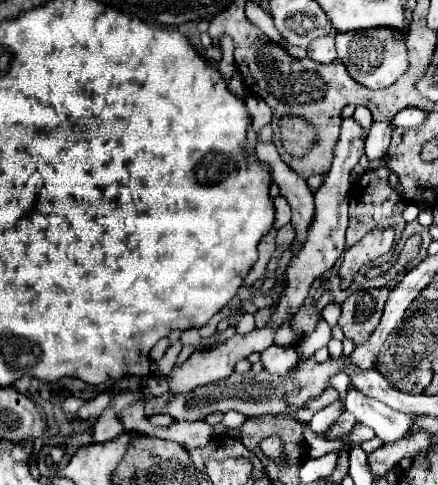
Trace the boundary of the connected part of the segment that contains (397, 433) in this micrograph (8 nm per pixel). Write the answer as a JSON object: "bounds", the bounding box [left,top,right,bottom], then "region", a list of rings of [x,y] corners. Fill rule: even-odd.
{"bounds":[346,389,415,444],"region":[[[356,389],[347,392],[346,407],[351,414],[357,416],[359,424],[371,426],[385,444],[397,442],[401,436],[405,436],[409,424],[415,418],[415,414],[405,416],[403,412],[391,410],[383,402],[377,402]]]}

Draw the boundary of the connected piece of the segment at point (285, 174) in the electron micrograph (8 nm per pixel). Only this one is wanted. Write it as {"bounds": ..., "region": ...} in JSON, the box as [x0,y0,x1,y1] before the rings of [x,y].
{"bounds":[257,142,315,254],"region":[[[261,142],[261,148],[257,148],[257,158],[261,162],[267,162],[271,166],[271,176],[273,176],[273,182],[279,184],[281,188],[281,194],[289,200],[291,204],[291,210],[293,210],[293,218],[291,218],[291,224],[295,228],[295,240],[293,240],[293,246],[291,246],[291,252],[297,254],[303,244],[305,244],[305,238],[307,238],[307,230],[311,226],[311,220],[315,216],[315,198],[313,198],[313,192],[309,190],[307,182],[297,176],[283,160],[281,156],[277,154],[275,146],[269,144],[269,142]]]}

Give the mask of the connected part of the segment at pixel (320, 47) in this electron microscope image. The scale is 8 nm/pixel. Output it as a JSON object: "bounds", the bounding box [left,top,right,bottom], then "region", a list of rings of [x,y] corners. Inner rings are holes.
{"bounds":[307,30,337,64],"region":[[[331,30],[327,36],[313,40],[313,42],[307,46],[307,56],[309,56],[311,60],[315,60],[315,62],[321,62],[321,64],[333,62],[333,60],[337,58],[335,34],[337,34],[337,30]]]}

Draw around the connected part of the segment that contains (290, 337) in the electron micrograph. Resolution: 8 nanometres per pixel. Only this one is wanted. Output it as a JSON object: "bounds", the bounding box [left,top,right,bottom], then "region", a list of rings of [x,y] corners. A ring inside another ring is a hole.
{"bounds":[275,321,297,346],"region":[[[290,321],[283,322],[281,327],[277,330],[275,334],[275,344],[277,346],[295,346],[297,344],[297,338],[291,330]]]}

